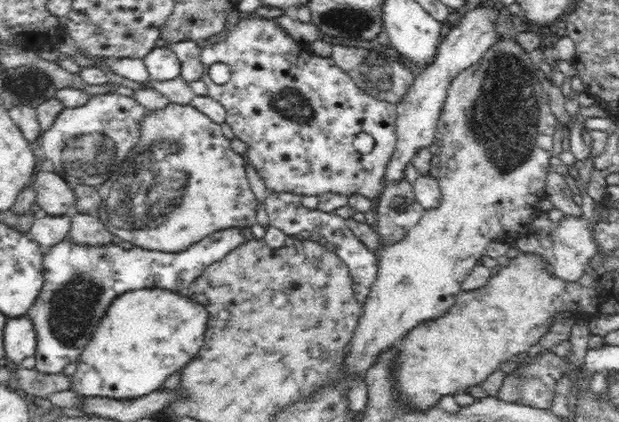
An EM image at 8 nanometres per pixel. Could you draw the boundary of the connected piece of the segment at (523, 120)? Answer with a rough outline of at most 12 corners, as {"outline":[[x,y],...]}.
{"outline":[[514,39],[450,83],[441,200],[379,249],[344,370],[534,232],[556,117]]}

